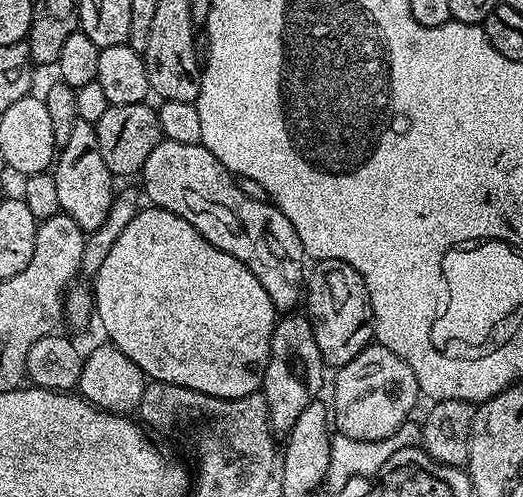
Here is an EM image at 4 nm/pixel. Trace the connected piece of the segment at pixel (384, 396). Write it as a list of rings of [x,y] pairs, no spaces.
[[[369,345],[343,367],[337,368],[334,379],[332,423],[337,434],[356,437],[356,441],[380,441],[392,437],[400,425],[411,418],[420,400],[416,373],[408,369],[396,353],[387,347]]]

